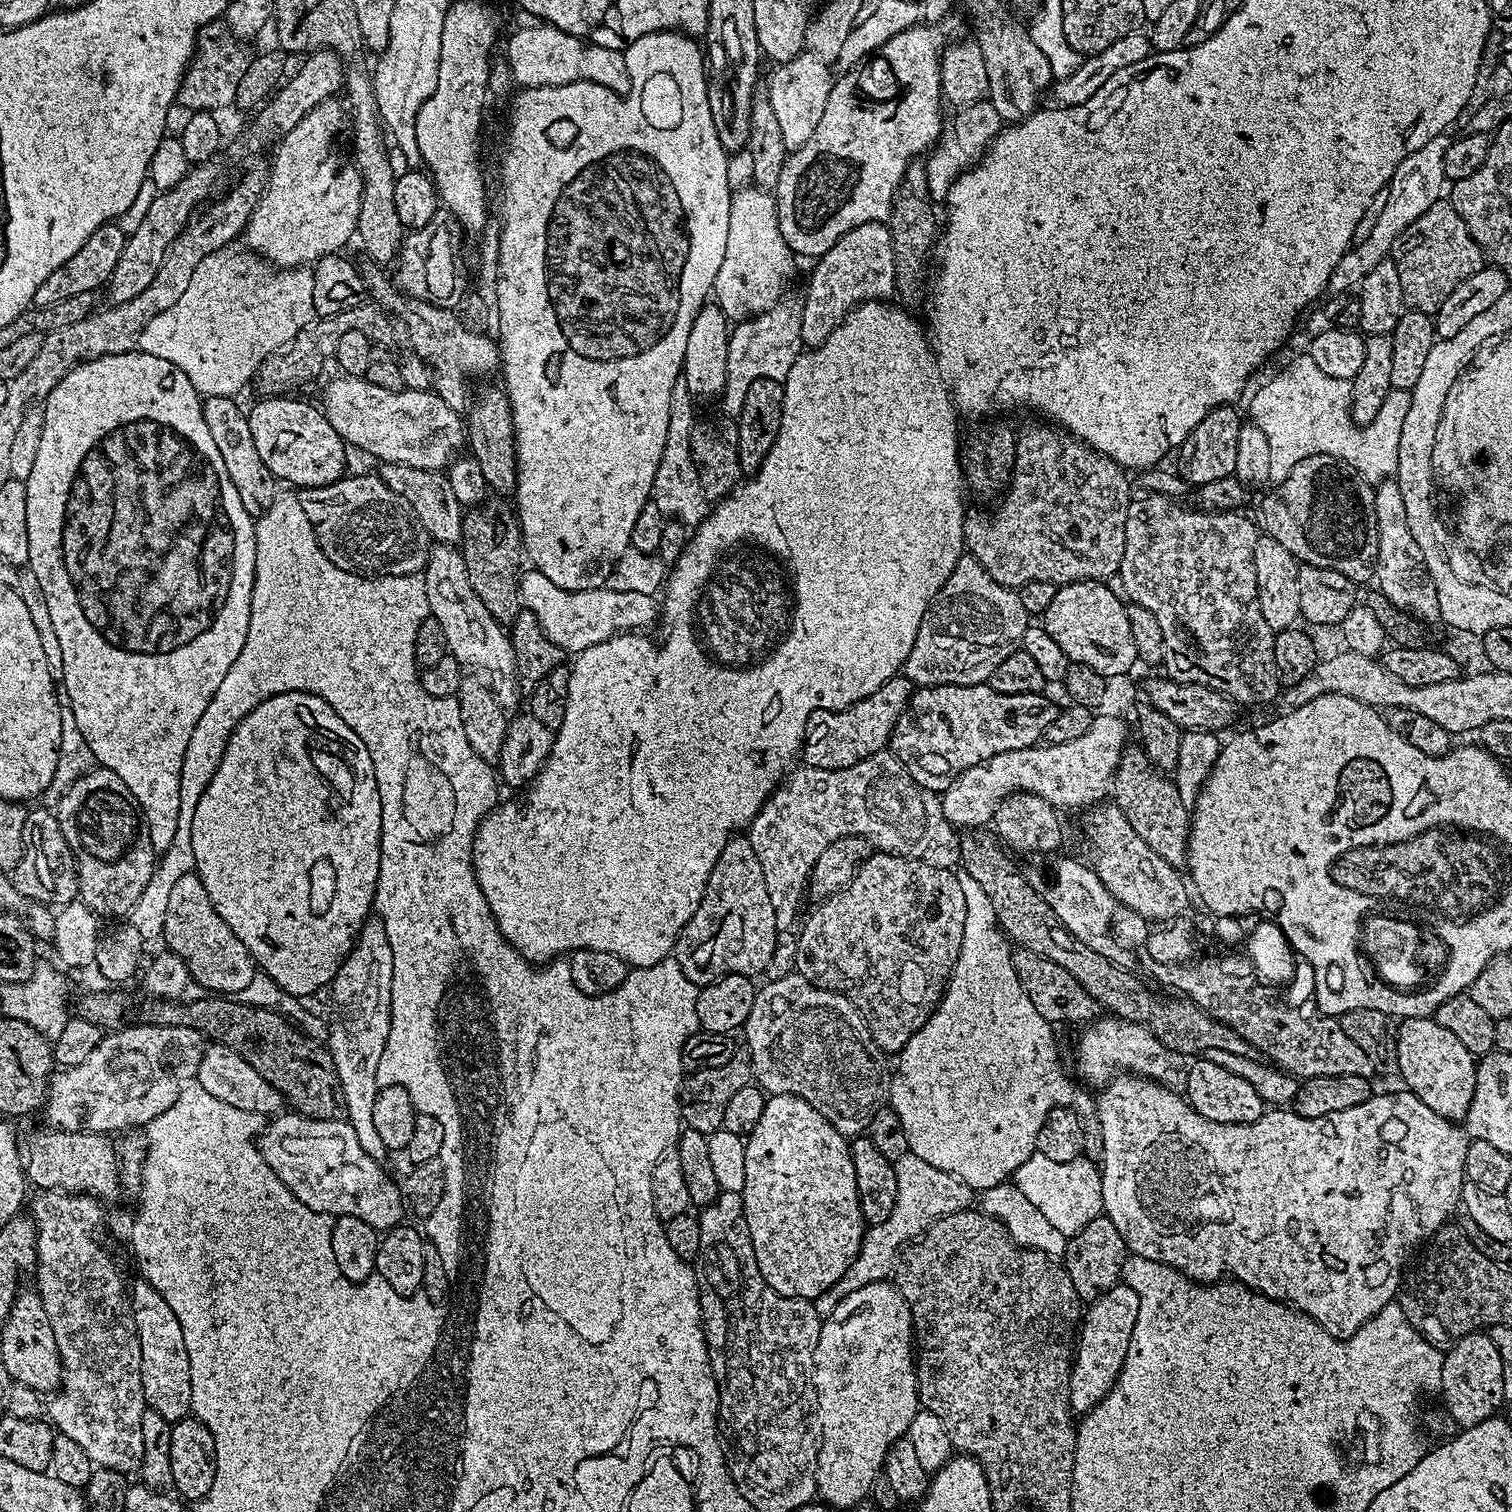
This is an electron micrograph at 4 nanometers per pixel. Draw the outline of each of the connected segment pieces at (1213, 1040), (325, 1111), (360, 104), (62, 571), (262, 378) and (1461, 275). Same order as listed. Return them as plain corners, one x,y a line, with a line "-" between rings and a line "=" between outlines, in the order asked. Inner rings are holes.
987,827
970,828
960,836
959,867
970,874
970,878
975,878
978,886
982,886
982,891
994,905
1000,929
1016,948
1025,948
1050,962
1058,962
1058,966
1078,978
1086,994
1093,996
1101,1009
1106,1008
1110,1011
1107,1013
1129,1024
1143,1024
1152,1031
1154,1038
1158,1038
1158,1042
1162,1042
1162,1046
1174,1054
1196,1058
1210,1050
1226,1050
1226,1054
1253,1055
1250,1042
1246,1042
1238,1030
1218,1022
1187,998
1163,1000
1155,996
1134,973
1120,968
1124,966
1117,961
1107,960
1098,954
1098,950
1090,950
1086,942
1078,942
1078,938
1071,936
1062,922
1058,922
1054,910
1050,910
1048,903
1040,897
1038,889
1030,886
1027,875
1022,870
1020,872
1011,858
=
206,994
197,1000
183,1002
176,998
148,998
145,1001
139,1016
143,1023
186,1026
209,1041
234,1050
234,1054
246,1058
274,1090
284,1095
285,1105
299,1116
335,1120
341,1115
342,1101
331,1054
321,1041
293,1026
289,1017
270,1008
244,1004
238,998
224,994
=
349,71
346,76
346,108
356,117
351,117
350,128
356,135
356,157
354,163
359,169
361,178
364,180
364,193
360,203
360,213
356,223
358,240
364,243
364,252
369,256
369,261
377,265
385,266
397,259
400,255
400,247
404,245
406,229
398,218
398,210
394,207
394,186
396,185
397,173
392,172
392,164
388,161
388,148
386,132
380,123
380,111
374,98
372,89
372,77
366,71
-
384,140
385,144
384,145
-
377,260
377,261
376,261
=
139,350
85,360
84,363
76,365
62,377
58,386
54,386
48,399
43,401
42,407
44,410
42,442
38,442
38,458
34,461
34,470
30,471
30,476
26,481
26,534
30,542
27,567
32,568
34,574
38,574
38,582
42,585
42,594
46,594
46,607
50,610
50,622
54,622
54,631
56,631
58,642
62,645
62,674
64,675
62,692
63,695
64,692
68,695
65,696
66,703
72,707
74,722
78,722
78,730
88,748
88,756
91,759
96,759
95,763
99,767
108,768
114,774
118,774
118,778
122,778
122,782
126,782
126,790
130,790
130,794
135,798
144,826
150,834
153,851
163,854
172,845
174,830
178,830
182,758
186,758
186,746
190,742
190,734
194,734
194,726
198,726
198,718
202,718
206,706
210,706
210,698
214,698
214,690
218,690
222,678
226,678
226,670
230,670
230,666
234,666
238,654
242,654
242,646
246,643
246,630
250,630
250,602
252,601
254,574
256,573
254,517
248,513
246,506
242,506
242,498
238,498
238,490
234,490
234,482
230,482
230,474
226,474
226,466
222,463
222,454
218,454
218,445
214,443
210,429
206,427
200,393
194,390
190,378
186,378
186,374
182,374
182,370
178,370
178,366
174,366
174,362
166,362
166,358
154,358
154,354
=
365,302
350,310
342,310
342,314
313,318
306,326
302,326
302,330
298,330
291,344
272,356
267,356
257,368
254,377
254,385
256,384
257,390
260,391
259,395
264,398
286,396
295,393
295,388
304,388
311,380
318,379
324,372
324,363
327,360
329,363
335,357
338,338
342,338
346,330
362,330
362,334
366,334
366,338
370,338
373,345
390,350
390,354
394,354
394,362
398,362
404,375
404,388
425,390
431,385
431,370
426,366
426,362
422,362
422,358
418,358
418,354
414,354
397,321
377,304
=
1438,202
1430,206
1422,218
1414,218
1414,222
1410,222
1410,226
1406,226
1404,233
1394,242
1390,258
1398,266
1398,282
1402,286
1405,305
1413,312
1429,314
1435,314
1439,310
1442,302
1450,297
1459,283
1486,266
1484,249
1470,234
1466,222
1462,222
1458,210
1454,210
1451,202

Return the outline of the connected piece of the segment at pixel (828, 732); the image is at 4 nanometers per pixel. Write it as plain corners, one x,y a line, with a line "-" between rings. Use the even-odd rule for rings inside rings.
897,674
882,686
878,686
874,694
862,698
857,704
851,704
849,708
839,708
837,712
821,710
810,714
804,731
803,763
810,768
838,770
854,766
885,751
891,745
894,726
907,710
913,691
912,681
903,674

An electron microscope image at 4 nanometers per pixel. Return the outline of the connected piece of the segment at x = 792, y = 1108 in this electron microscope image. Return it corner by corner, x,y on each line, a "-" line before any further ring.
790,1094
769,1095
764,1102
758,1126
745,1139
746,1182
744,1213
754,1246
754,1258
762,1278
780,1296
815,1301
854,1262
864,1241
866,1225
858,1202
858,1182
854,1178
854,1162
849,1141
834,1130
810,1102

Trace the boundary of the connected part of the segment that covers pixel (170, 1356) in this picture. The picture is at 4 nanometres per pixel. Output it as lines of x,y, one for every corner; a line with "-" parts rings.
136,1278
130,1284
130,1311
132,1313
132,1321
136,1327
136,1337
140,1343
140,1369
142,1370
142,1390
145,1392
145,1402
147,1407
153,1408
158,1414
162,1414
162,1418
166,1418
169,1424
176,1424
180,1420
189,1419
192,1411
192,1395
190,1394
190,1354
186,1350
186,1342
182,1338
182,1326
178,1326
178,1318
174,1318
174,1310
170,1310
170,1305
166,1303
166,1298
162,1298
162,1294
158,1294
158,1290
154,1290
154,1286
150,1286
147,1280

